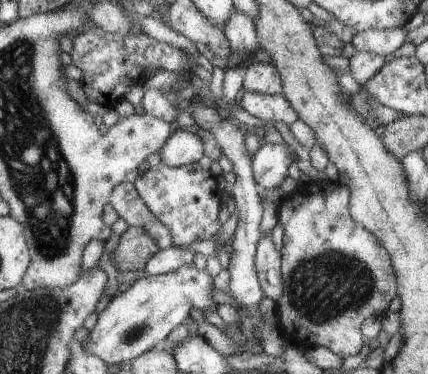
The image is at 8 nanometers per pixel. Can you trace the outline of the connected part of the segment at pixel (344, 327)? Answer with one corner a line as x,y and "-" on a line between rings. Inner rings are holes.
327,181
327,183
313,183
309,187
305,187
303,191
295,191
285,200
278,211
279,222
283,227
283,248
282,252
282,274
285,282
285,293
281,299
276,303
277,312
280,315
279,325
281,335
285,342
291,341
293,345
299,346
302,351
308,352
312,347
325,346
333,353
341,358
349,357
349,355
359,355
359,351
363,349
363,333
361,333
361,325
365,323
367,317
371,315
381,317
389,309
389,303
393,301
393,297
398,295
398,277
394,270
394,263
392,262
390,253
382,244
382,241
363,224
356,222
350,210
350,197
352,196
350,187
343,184
341,181

